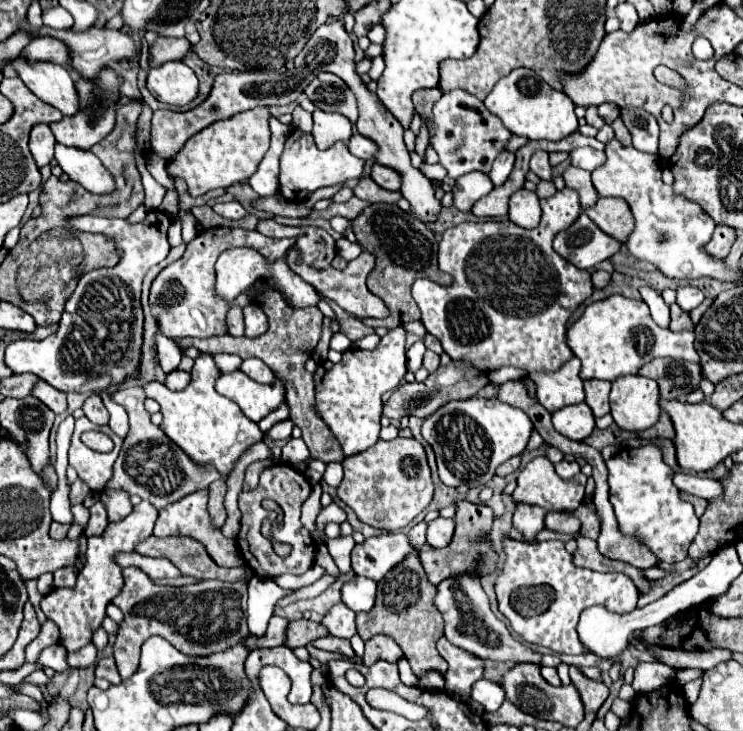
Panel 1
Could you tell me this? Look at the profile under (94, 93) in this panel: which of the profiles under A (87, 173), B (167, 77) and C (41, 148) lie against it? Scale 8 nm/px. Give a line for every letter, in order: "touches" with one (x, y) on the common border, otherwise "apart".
A: touches (72, 146)
B: apart
C: touches (52, 132)

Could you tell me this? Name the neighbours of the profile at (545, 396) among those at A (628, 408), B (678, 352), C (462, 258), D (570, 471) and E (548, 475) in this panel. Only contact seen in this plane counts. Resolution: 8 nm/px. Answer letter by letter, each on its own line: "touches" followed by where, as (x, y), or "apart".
A: apart
B: touches (580, 368)
C: touches (551, 371)
D: apart
E: apart

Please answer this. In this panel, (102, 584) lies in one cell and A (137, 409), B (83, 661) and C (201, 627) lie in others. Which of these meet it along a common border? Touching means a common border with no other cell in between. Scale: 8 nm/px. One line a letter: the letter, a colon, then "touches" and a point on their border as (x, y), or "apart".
A: touches (151, 504)
B: touches (80, 649)
C: touches (122, 587)

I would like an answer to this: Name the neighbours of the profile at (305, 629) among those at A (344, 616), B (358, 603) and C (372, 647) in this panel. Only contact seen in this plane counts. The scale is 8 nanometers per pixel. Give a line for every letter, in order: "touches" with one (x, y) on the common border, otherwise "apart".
A: touches (325, 627)
B: apart
C: apart

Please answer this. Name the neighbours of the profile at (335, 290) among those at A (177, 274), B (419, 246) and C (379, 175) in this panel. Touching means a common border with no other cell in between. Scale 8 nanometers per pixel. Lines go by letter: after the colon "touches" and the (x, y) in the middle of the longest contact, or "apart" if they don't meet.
A: touches (277, 238)
B: touches (366, 281)
C: apart

